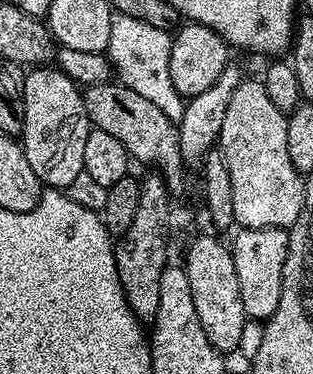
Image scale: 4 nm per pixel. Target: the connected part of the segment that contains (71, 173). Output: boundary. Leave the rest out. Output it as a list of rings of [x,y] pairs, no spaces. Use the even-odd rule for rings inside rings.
[[[41,64],[24,75],[24,132],[22,145],[34,176],[45,186],[68,186],[84,174],[82,155],[90,129],[81,87],[59,68]]]

